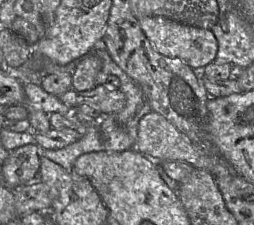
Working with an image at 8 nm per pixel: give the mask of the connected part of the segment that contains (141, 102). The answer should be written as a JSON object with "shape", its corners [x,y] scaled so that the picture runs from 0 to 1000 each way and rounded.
{"shape":[[[398,178],[362,227],[378,236],[402,271],[390,373],[417,369],[417,338],[445,329],[476,356],[469,396],[496,427],[496,462],[476,493],[461,502],[409,507],[394,520],[394,529],[374,529],[374,542],[386,542],[386,556],[394,556],[390,622],[394,631],[409,636],[409,649],[425,658],[429,671],[484,676],[488,667],[504,667],[528,653],[543,600],[547,538],[598,484],[567,422],[555,382],[449,276]]]}

